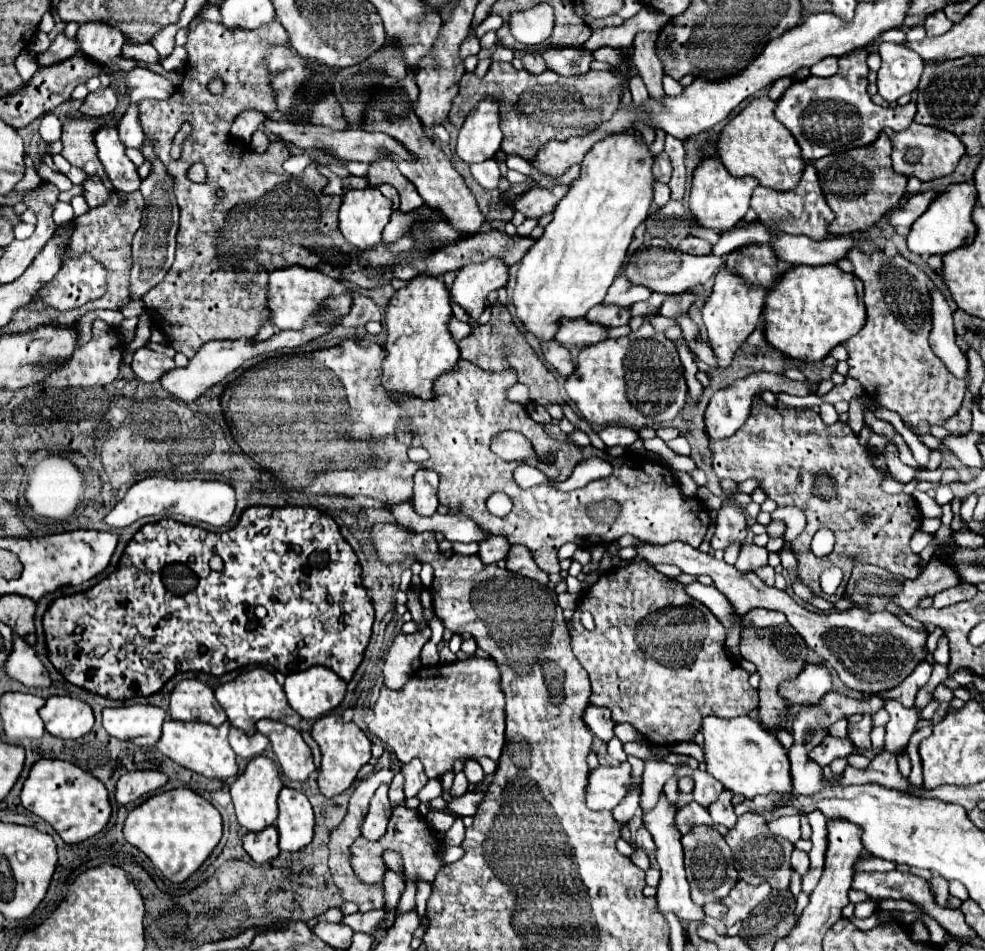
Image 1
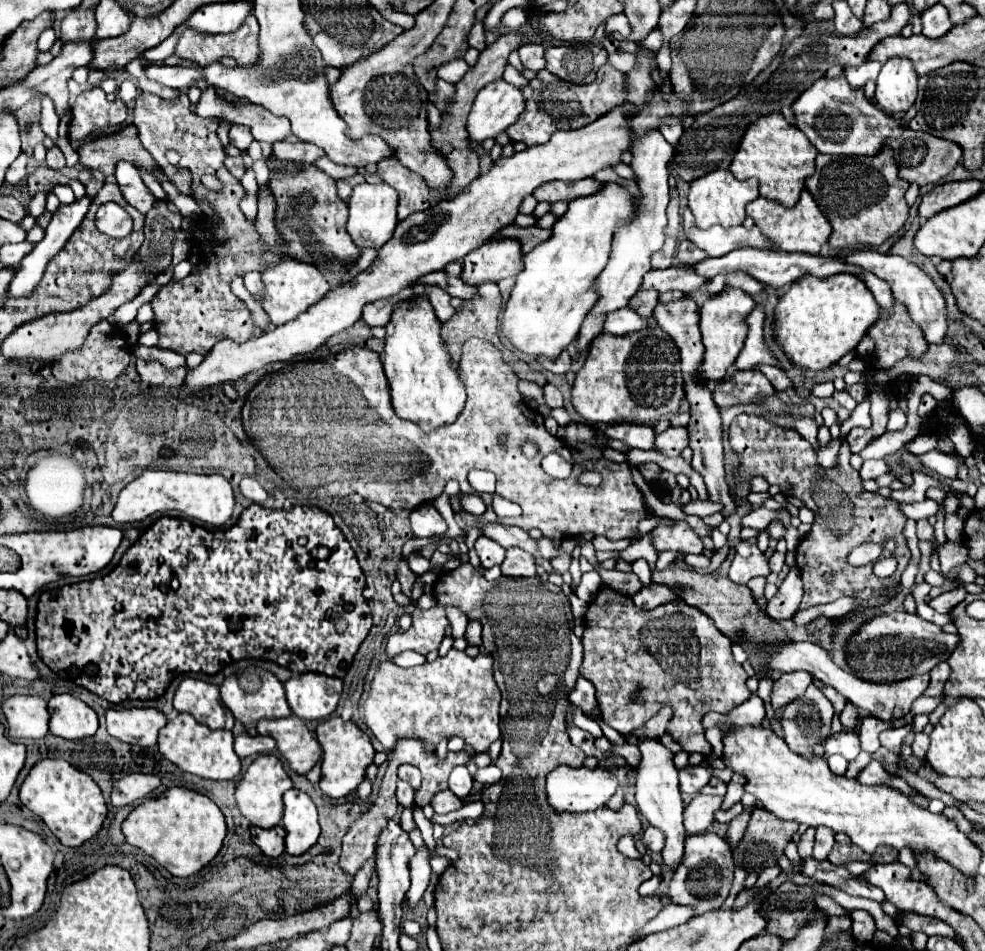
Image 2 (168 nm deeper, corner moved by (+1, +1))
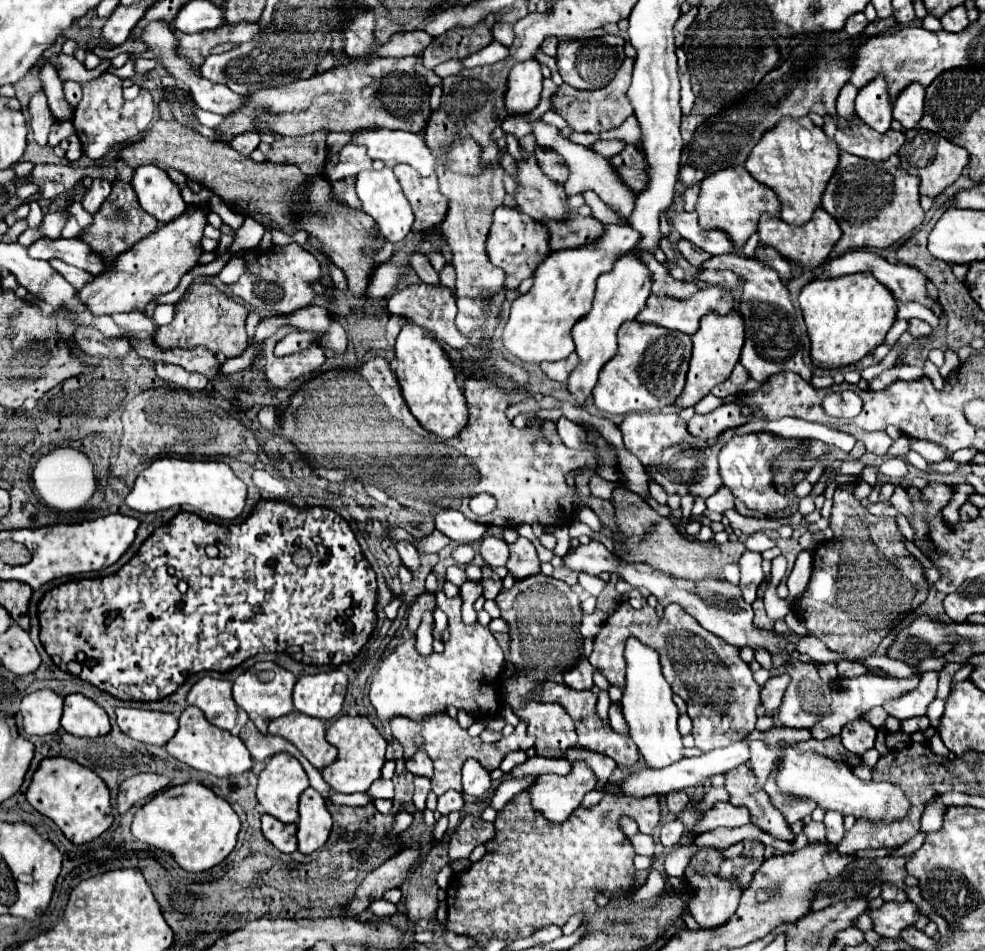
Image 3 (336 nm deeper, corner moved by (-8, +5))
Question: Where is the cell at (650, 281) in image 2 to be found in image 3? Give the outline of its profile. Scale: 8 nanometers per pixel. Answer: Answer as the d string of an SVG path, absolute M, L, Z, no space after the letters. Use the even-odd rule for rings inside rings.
M726 254L726 256L712 256L702 264L704 270L714 268L714 270L732 270L734 274L744 278L744 298L740 302L740 312L746 322L746 342L742 348L742 366L750 372L750 378L762 382L770 378L772 374L790 370L796 372L804 380L810 382L814 373L810 366L806 364L808 352L804 350L808 344L806 338L806 326L796 324L796 312L792 308L788 290L784 282L778 278L774 270L766 270L758 266L758 262L752 262L752 258L736 256L736 254Z

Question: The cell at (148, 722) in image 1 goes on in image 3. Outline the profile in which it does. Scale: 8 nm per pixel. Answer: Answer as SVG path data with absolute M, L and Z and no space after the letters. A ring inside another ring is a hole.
M116 708L118 726L138 742L164 746L178 730L178 720L168 712L142 708Z

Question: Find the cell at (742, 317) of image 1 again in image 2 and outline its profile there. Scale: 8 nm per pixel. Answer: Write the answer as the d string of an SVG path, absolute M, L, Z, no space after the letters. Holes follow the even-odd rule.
M729 288L711 300L707 300L701 308L701 336L703 336L703 346L705 346L705 360L701 362L701 370L697 372L697 378L701 382L711 382L711 380L723 380L727 374L727 368L735 362L737 354L743 348L745 336L747 336L747 314L753 310L755 300L745 294L743 290Z

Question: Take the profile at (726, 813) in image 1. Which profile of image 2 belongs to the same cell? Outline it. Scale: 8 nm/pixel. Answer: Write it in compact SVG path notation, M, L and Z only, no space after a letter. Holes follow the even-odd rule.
M733 774L731 782L727 784L727 794L725 794L725 802L723 802L723 806L721 806L723 810L727 810L727 808L731 808L733 804L741 802L741 796L745 794L743 786L745 786L745 778L741 778L741 774Z

